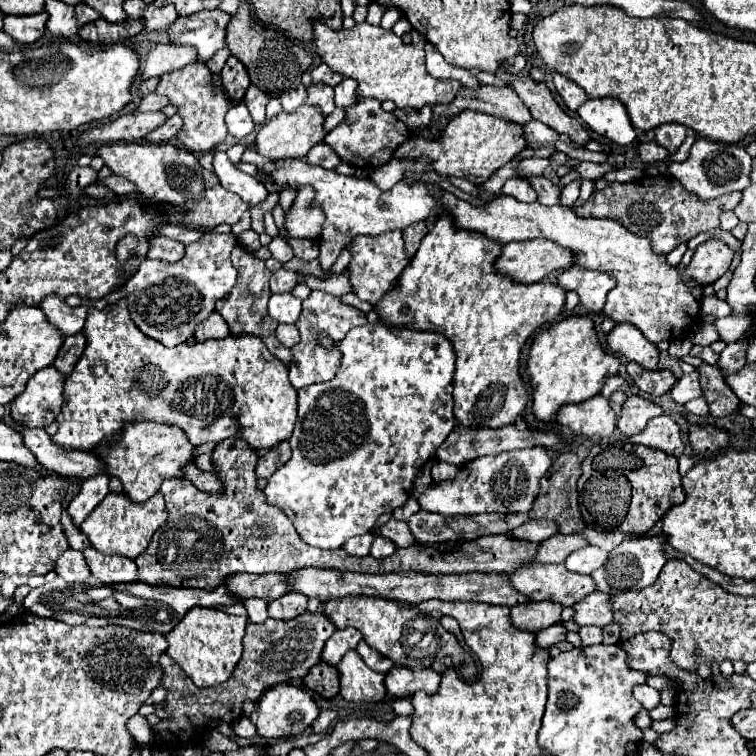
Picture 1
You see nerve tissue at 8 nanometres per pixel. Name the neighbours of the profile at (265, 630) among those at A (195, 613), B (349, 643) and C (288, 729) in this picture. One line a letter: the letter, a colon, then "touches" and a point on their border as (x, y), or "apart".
A: touches (214, 684)
B: touches (324, 644)
C: touches (270, 688)

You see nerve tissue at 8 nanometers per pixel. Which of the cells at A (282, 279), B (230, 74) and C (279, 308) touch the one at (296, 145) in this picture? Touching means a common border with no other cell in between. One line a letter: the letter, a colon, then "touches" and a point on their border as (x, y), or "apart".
A: apart
B: apart
C: apart

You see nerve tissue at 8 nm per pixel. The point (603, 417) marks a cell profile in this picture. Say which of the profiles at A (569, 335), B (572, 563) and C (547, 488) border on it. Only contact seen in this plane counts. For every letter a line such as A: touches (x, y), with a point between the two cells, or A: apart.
A: touches (573, 402)
B: apart
C: apart

